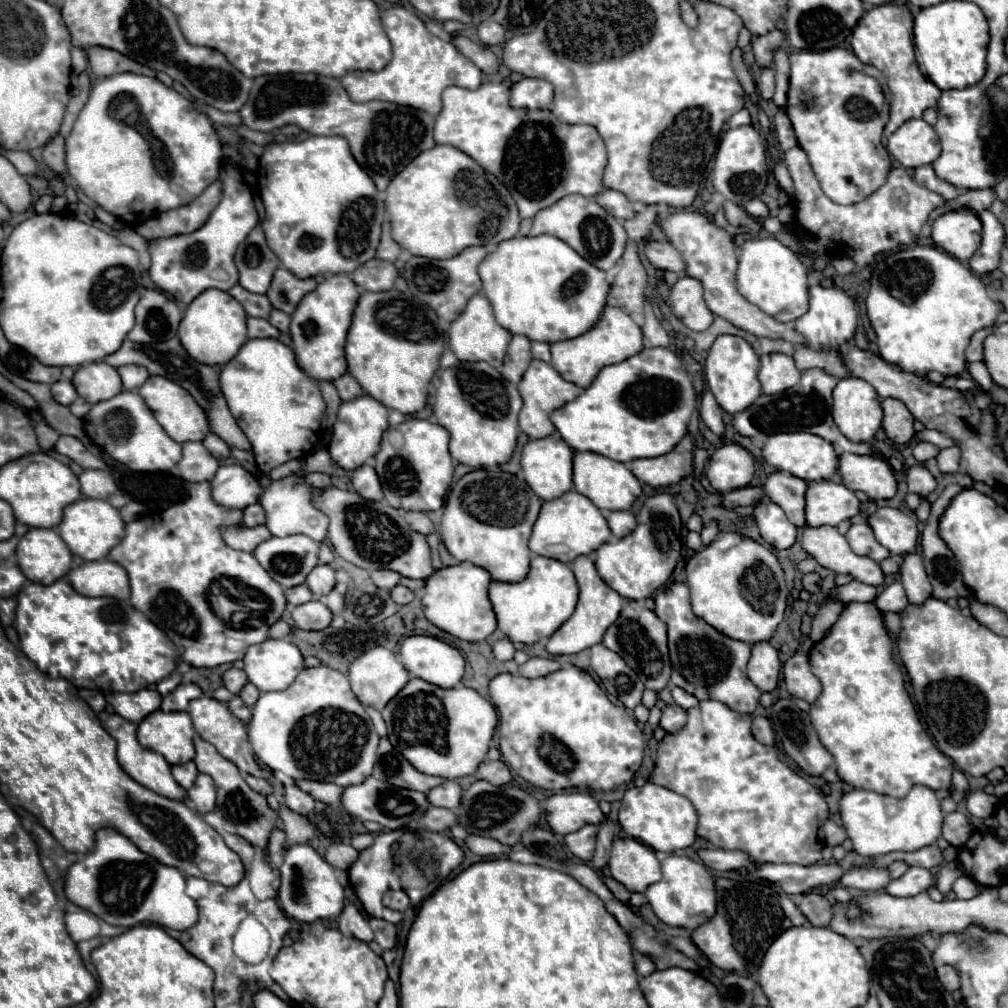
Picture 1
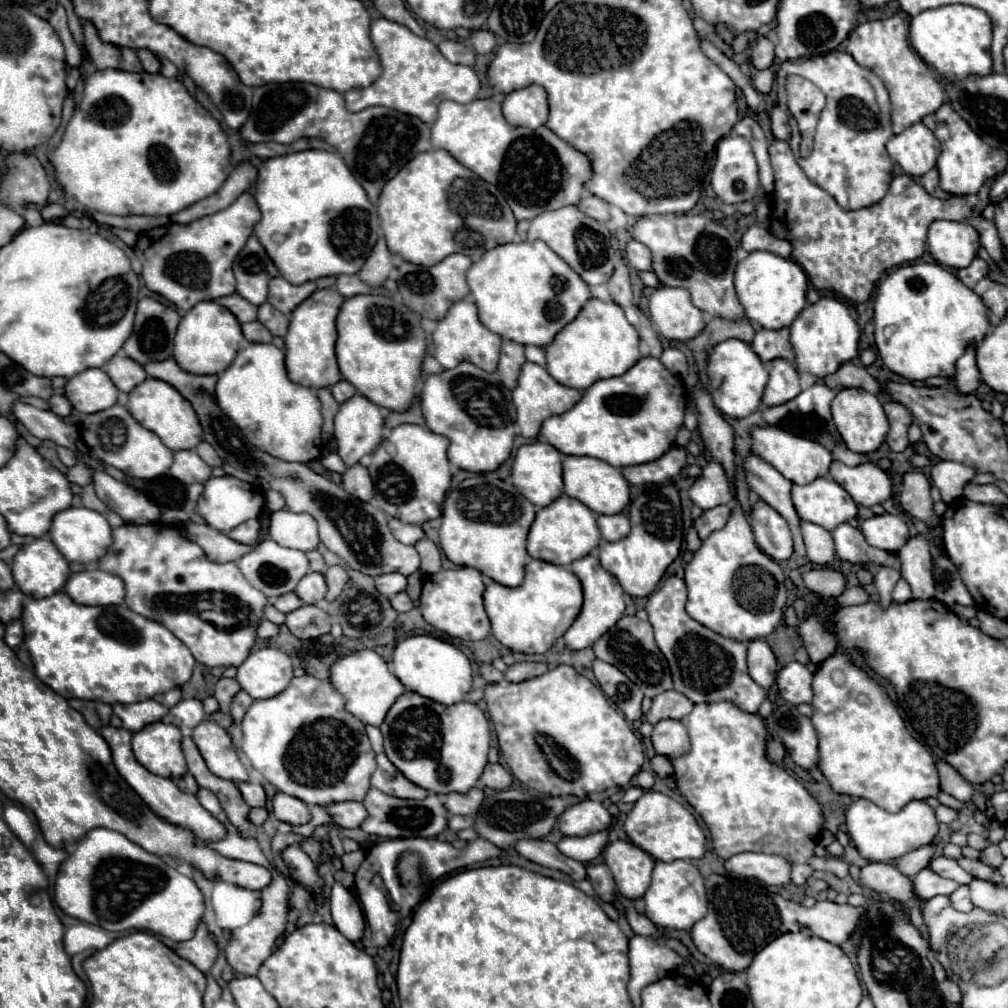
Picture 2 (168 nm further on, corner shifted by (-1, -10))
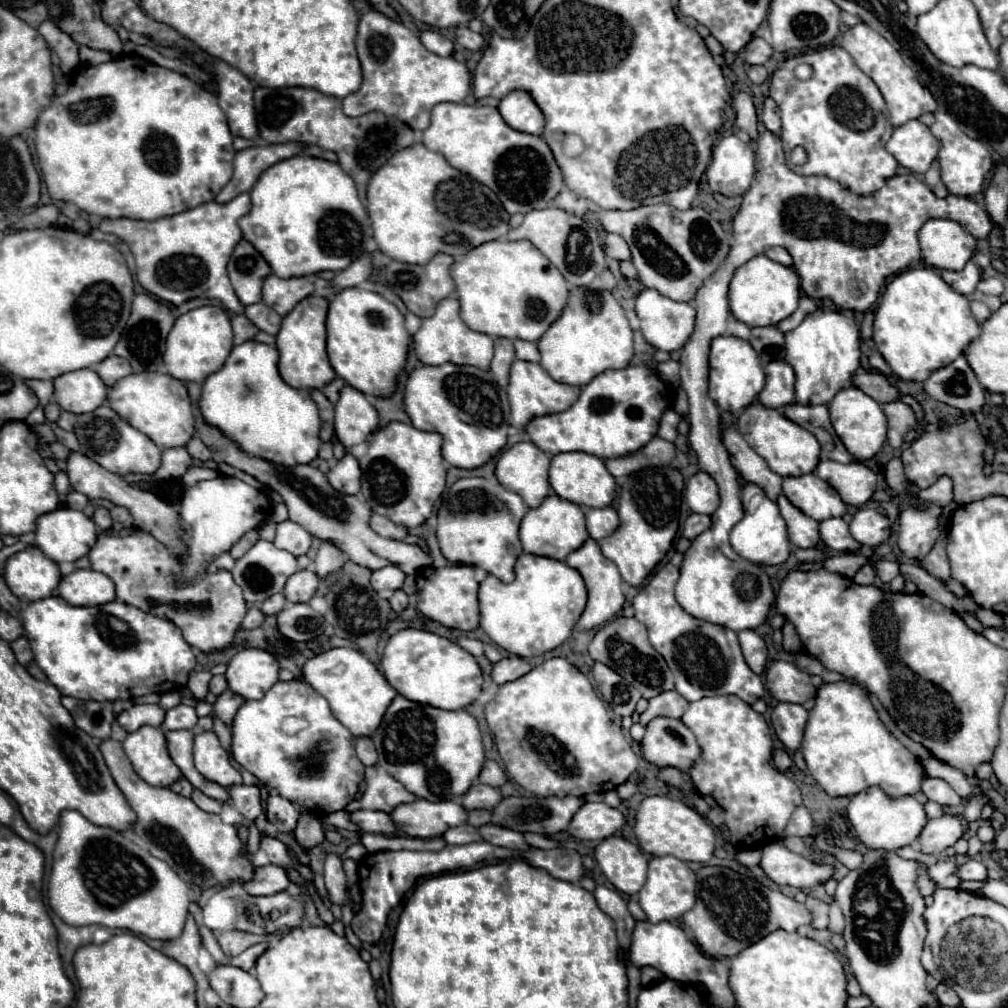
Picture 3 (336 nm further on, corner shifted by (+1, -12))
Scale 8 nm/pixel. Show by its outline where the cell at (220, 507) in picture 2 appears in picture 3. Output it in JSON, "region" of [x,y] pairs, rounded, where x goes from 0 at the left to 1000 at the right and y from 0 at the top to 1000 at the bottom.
{"region":[[[218,470],[212,476],[196,478],[194,482],[187,484],[179,498],[179,512],[183,518],[181,534],[183,542],[188,548],[187,554],[181,554],[185,575],[200,571],[204,567],[204,560],[210,554],[218,552],[220,548],[226,548],[246,526],[256,524],[258,518],[262,518],[268,512],[268,506],[270,500],[262,488],[224,470]]]}

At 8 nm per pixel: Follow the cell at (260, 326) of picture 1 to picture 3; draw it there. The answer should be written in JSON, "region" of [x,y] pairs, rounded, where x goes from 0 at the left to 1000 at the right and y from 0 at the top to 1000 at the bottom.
{"region":[[[242,312],[230,315],[230,325],[232,325],[232,341],[240,341],[244,337],[250,337],[256,331],[256,325]]]}

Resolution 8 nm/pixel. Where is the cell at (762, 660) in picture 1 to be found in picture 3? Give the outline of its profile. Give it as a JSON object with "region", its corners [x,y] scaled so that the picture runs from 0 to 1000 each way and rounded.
{"region":[[[748,625],[732,627],[732,635],[744,665],[748,669],[756,669],[760,663],[760,637]]]}

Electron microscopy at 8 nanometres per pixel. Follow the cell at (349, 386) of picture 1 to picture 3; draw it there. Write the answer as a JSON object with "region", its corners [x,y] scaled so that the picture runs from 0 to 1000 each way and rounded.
{"region":[[[331,375],[327,381],[323,381],[321,385],[319,385],[319,389],[323,391],[323,395],[329,399],[329,401],[333,401],[335,399],[335,393],[337,393],[337,387],[343,383],[343,379],[339,377],[339,375]]]}

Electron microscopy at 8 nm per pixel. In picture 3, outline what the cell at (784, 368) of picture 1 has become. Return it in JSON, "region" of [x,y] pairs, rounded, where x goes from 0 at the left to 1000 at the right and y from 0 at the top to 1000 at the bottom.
{"region":[[[768,357],[760,365],[760,383],[752,399],[760,405],[776,405],[788,399],[788,367],[778,357]]]}

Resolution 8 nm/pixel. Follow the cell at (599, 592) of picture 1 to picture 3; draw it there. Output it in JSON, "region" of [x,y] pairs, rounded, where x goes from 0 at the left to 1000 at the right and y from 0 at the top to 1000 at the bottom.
{"region":[[[583,534],[573,546],[569,546],[562,554],[562,560],[577,569],[577,573],[581,577],[581,583],[583,583],[583,599],[581,599],[581,603],[579,603],[579,607],[577,607],[577,611],[575,611],[571,621],[575,625],[589,625],[589,623],[605,617],[617,605],[617,599],[619,599],[617,573],[615,573],[615,567],[613,567],[611,560],[597,552],[593,540],[587,534]]]}

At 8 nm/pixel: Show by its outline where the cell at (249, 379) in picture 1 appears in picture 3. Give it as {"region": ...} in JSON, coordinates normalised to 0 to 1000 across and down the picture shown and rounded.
{"region":[[[246,337],[238,343],[232,343],[222,363],[202,377],[198,409],[206,421],[218,425],[228,437],[232,437],[248,452],[262,454],[274,460],[284,460],[284,462],[308,460],[315,452],[315,444],[317,444],[315,403],[312,401],[312,397],[308,397],[306,387],[288,385],[278,375],[274,343],[266,343],[254,337]]]}

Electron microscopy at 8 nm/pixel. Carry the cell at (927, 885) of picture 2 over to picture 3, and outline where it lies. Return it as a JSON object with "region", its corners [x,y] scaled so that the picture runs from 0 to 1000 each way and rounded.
{"region":[[[946,851],[929,855],[927,859],[923,859],[923,861],[921,861],[921,869],[925,871],[925,875],[927,875],[931,881],[950,881],[950,877],[952,877],[952,873],[950,873],[950,869],[948,869]]]}

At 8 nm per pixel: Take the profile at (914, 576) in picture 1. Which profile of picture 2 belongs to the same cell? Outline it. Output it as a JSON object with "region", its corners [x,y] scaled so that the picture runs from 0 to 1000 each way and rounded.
{"region":[[[915,530],[905,532],[893,546],[891,552],[895,556],[895,573],[905,583],[905,593],[921,595],[927,591],[927,571],[925,571],[925,552],[923,552],[923,536]]]}

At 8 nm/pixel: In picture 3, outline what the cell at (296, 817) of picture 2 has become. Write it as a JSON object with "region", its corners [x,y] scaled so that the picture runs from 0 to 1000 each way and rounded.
{"region":[[[268,788],[264,794],[264,810],[278,825],[292,825],[298,812],[298,802],[276,788]]]}

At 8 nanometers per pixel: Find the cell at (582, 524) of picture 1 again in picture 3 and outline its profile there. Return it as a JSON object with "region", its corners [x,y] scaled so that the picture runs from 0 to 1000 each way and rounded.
{"region":[[[550,490],[544,492],[534,504],[524,506],[524,510],[516,520],[516,538],[520,542],[520,548],[550,554],[550,556],[562,556],[562,552],[573,546],[583,534],[585,530],[581,528],[581,512],[577,504]]]}

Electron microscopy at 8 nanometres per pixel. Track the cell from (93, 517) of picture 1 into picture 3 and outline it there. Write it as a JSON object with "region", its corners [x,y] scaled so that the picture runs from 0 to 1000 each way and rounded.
{"region":[[[65,502],[40,512],[36,518],[36,542],[54,558],[73,558],[85,552],[89,544],[95,540],[95,534],[97,522],[93,520],[93,516],[79,506],[71,506]]]}

